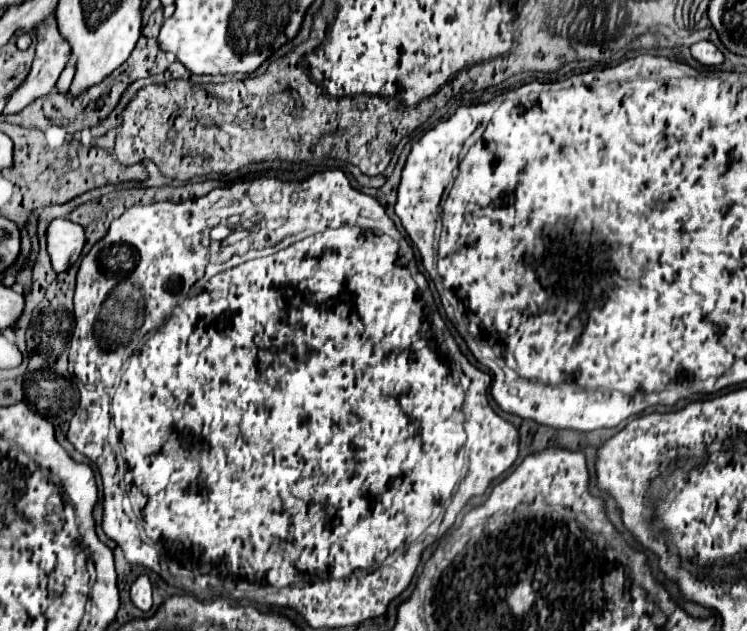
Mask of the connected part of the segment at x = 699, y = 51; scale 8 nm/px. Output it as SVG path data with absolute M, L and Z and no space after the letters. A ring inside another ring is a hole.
M701 40L691 46L691 54L697 62L705 66L719 66L723 62L723 52L709 40Z

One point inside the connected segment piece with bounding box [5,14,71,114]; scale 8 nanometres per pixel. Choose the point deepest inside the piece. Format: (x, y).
(52, 53)

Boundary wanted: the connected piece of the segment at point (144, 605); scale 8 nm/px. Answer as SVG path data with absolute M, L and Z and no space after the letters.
M139 576L131 584L131 600L143 612L147 612L151 608L151 582L147 576Z

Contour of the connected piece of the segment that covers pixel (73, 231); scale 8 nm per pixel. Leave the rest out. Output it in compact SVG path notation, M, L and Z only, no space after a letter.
M55 218L47 226L47 254L53 270L65 272L81 254L85 232L79 224L67 218Z

